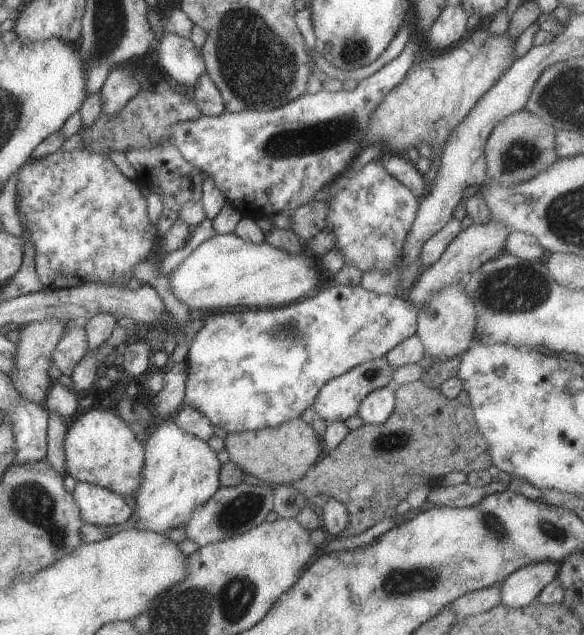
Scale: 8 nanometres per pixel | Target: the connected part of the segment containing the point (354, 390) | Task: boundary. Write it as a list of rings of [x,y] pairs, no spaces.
[[[385,357],[376,358],[372,361],[357,365],[345,374],[332,378],[322,386],[314,402],[314,409],[326,424],[335,421],[344,422],[350,416],[357,414],[361,401],[371,392],[383,387],[391,386],[391,375],[396,372]]]

